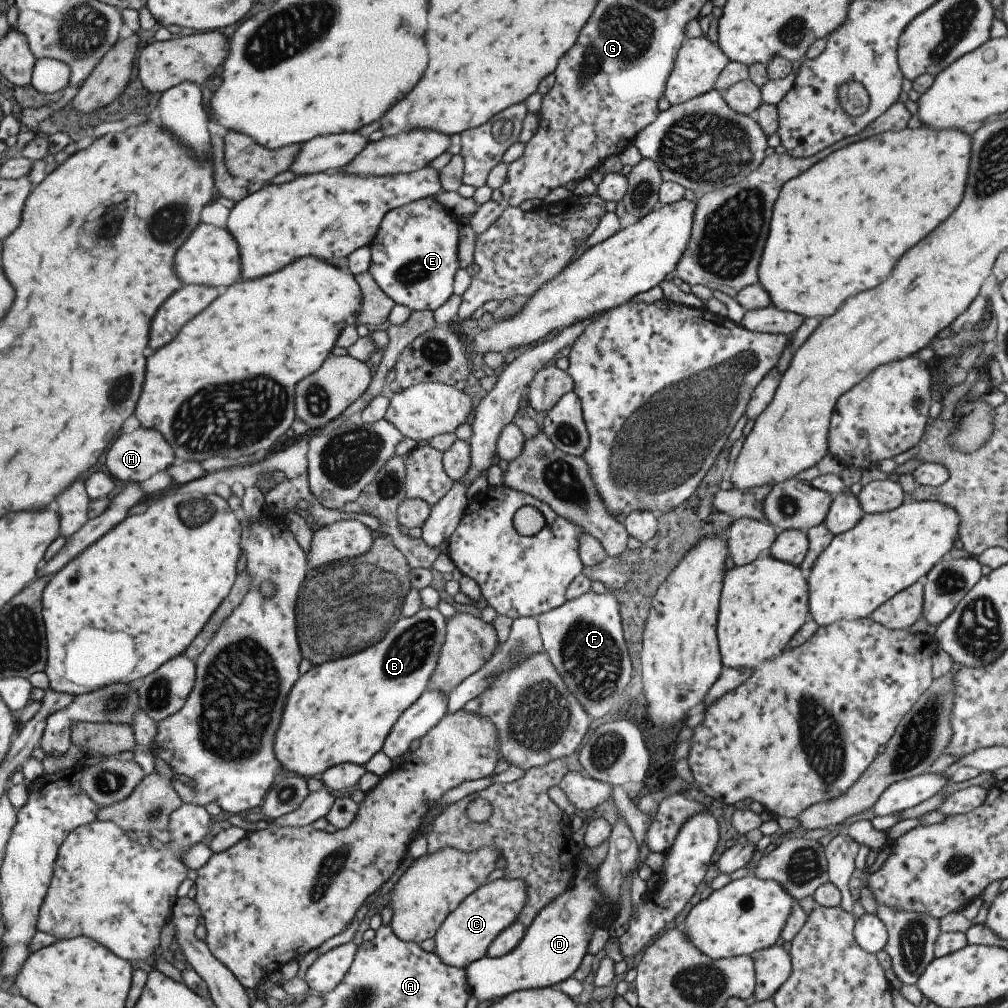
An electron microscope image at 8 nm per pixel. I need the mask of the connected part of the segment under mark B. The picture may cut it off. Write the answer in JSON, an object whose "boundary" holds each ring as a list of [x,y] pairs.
{"boundary":[[[423,608],[414,616],[401,616],[401,618],[383,634],[383,640],[379,640],[375,646],[369,646],[367,650],[360,651],[358,654],[337,658],[337,660],[329,659],[329,662],[323,662],[323,664],[319,664],[319,666],[313,665],[303,676],[299,676],[297,682],[291,686],[291,690],[289,690],[289,694],[287,694],[285,708],[283,708],[279,728],[277,728],[277,732],[275,732],[275,740],[273,740],[272,745],[273,755],[279,762],[281,768],[305,779],[317,776],[317,774],[321,775],[325,770],[344,763],[354,763],[358,766],[364,766],[374,754],[381,751],[386,735],[393,727],[394,722],[397,721],[397,718],[403,713],[403,710],[406,710],[413,702],[416,702],[417,698],[427,689],[426,686],[432,671],[435,669],[439,650],[444,642],[444,626],[445,620],[436,609]]]}

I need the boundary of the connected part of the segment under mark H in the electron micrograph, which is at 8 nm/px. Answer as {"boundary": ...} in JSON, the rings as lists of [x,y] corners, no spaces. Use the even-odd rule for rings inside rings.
{"boundary":[[[136,424],[129,425],[115,438],[111,448],[106,451],[105,466],[113,478],[122,483],[137,483],[147,480],[157,472],[165,471],[173,464],[174,455],[163,436],[152,429],[145,429]]]}

